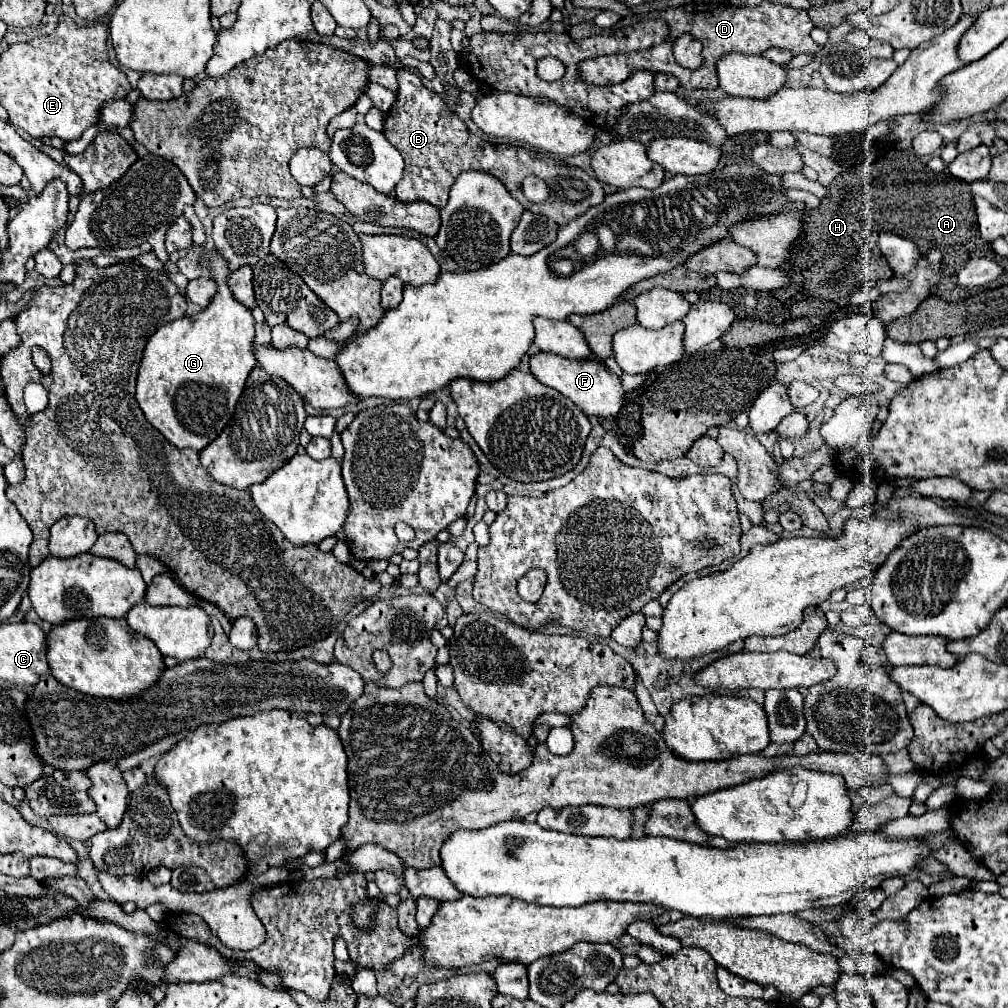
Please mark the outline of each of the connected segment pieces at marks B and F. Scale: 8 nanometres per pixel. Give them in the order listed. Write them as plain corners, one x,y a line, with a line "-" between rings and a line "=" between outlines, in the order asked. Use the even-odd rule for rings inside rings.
407,69
397,71
397,101
389,109
385,117
385,129
383,133
389,137
393,147
401,153
405,159
405,173
403,179
395,187
395,195
403,203
415,203
415,201
427,201
435,205
437,209
443,209
447,205
447,195
455,179
469,169
485,171
495,175
499,181
505,183
509,193
521,201
521,205
537,215
545,215
547,219
567,225
569,221
583,215
589,207
595,207
603,201
605,193
597,179
589,177
583,169
573,167
565,161
557,161
549,155
541,155
533,149
511,145
511,143
499,143
491,145
489,141
473,135
465,123
447,109
445,101
431,89
427,89
421,79
-
527,175
537,175
547,181
551,193
545,203
531,203
521,195
521,183
=
535,353
529,357
529,367
531,373
535,375
537,381
541,381
547,387
557,389
561,395
569,397
585,415
597,415
597,417
611,417
615,415
621,407
623,407
623,387
621,387
621,379
611,373
601,361
597,359
565,359
559,355
551,355
551,353

